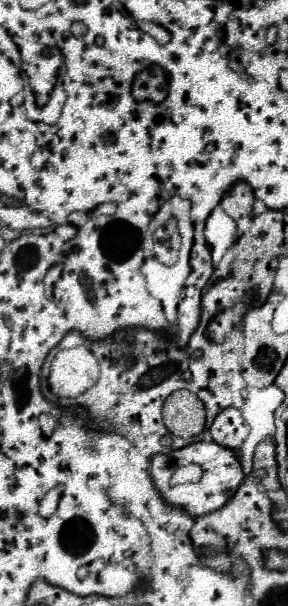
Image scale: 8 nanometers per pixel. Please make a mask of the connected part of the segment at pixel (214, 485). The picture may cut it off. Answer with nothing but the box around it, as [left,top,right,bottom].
[150,442,244,516]

